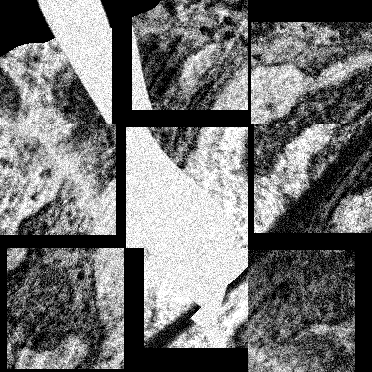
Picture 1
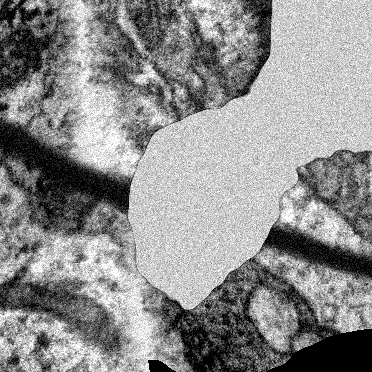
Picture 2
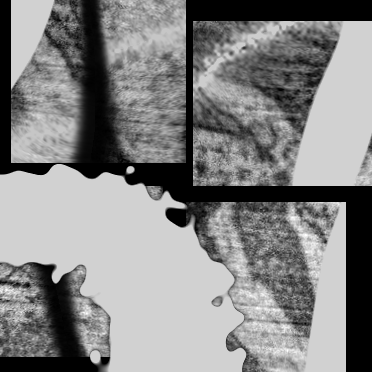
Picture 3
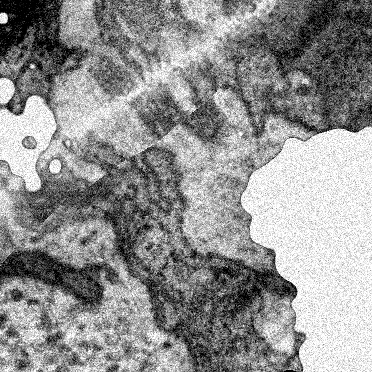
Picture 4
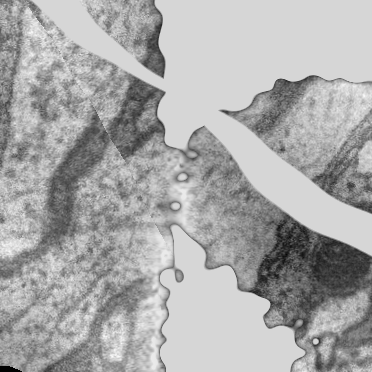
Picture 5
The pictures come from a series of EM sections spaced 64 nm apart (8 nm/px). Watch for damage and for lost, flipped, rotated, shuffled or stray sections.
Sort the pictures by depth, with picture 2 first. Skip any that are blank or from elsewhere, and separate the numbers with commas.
2, 4, 1, 3, 5

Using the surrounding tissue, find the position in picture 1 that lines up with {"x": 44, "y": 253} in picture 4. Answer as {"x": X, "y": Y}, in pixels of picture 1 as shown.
{"x": 13, "y": 92}

